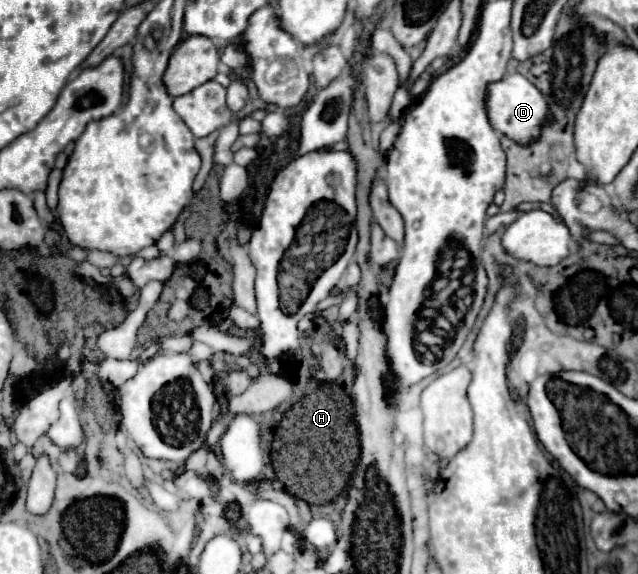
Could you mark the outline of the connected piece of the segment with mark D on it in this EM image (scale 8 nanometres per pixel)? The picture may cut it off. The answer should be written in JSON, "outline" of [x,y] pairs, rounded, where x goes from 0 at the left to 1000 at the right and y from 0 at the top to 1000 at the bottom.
{"outline":[[[803,127],[787,134],[784,141],[771,141],[765,148],[765,162],[762,162],[762,197],[768,207],[768,218],[796,235],[799,242],[812,246],[812,249],[831,249],[834,242],[843,239],[846,221],[862,207],[862,193],[856,183],[856,172],[850,169],[850,162],[815,127]]]}

